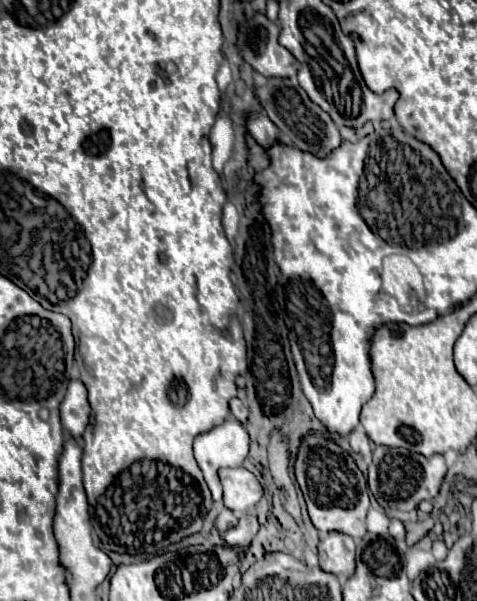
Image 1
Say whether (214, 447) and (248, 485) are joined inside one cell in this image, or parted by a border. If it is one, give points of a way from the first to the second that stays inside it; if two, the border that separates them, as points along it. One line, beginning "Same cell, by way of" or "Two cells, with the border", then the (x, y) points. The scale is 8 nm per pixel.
Two cells, with the border (222, 504), (223, 488), (219, 479), (219, 471), (224, 468), (234, 468), (234, 466), (243, 465)

